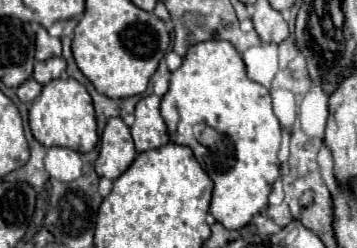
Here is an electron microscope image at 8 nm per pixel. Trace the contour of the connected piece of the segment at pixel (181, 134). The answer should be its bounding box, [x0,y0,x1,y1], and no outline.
[160,39,280,231]

